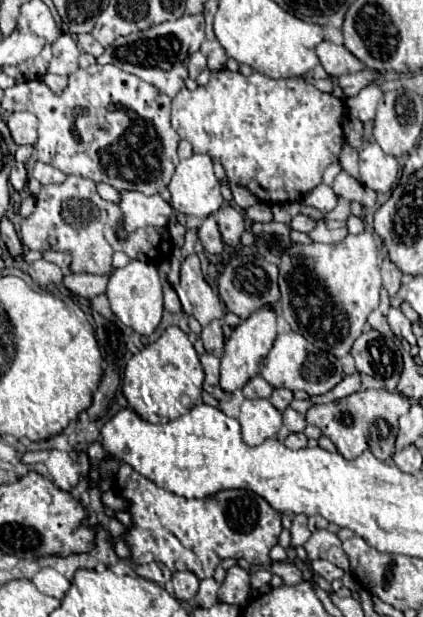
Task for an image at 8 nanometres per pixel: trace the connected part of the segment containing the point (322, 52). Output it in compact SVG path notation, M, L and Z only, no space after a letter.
M322 40L316 46L316 54L320 58L320 64L324 66L324 70L330 76L342 76L348 72L360 72L364 68L364 64L352 54L348 52L344 46L336 46L330 40Z

